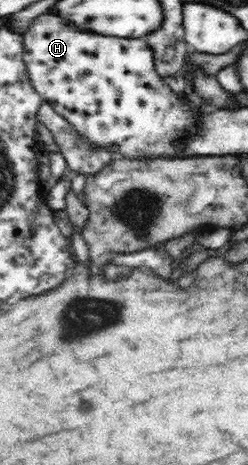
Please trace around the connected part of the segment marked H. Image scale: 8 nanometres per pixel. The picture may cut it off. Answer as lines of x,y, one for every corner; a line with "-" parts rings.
41,16
22,35
24,61
33,85
52,109
71,121
81,133
89,135
93,143
111,145
118,155
129,157
177,157
171,139
180,135
197,110
188,110
178,102
168,85
161,80
153,67
151,51
143,37
113,37
79,32
68,28
62,20
49,20
54,16

